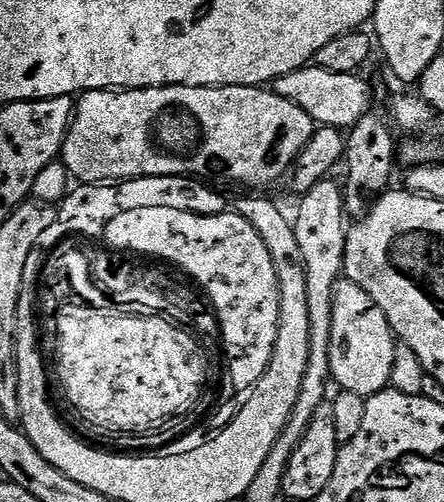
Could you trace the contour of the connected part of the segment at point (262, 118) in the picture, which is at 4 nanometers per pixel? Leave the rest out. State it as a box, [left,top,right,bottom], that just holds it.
[62,86,314,186]

